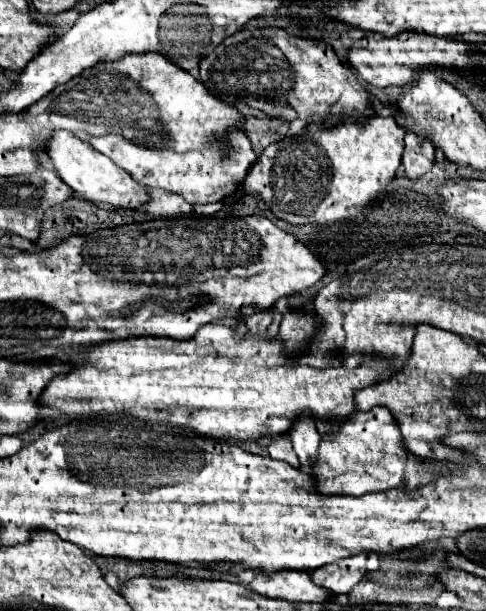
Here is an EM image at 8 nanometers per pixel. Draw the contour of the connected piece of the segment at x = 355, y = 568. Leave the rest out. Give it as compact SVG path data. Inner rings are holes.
M359 552L347 558L341 558L341 562L333 562L327 566L321 566L311 572L313 582L325 586L333 594L347 594L367 572L365 564L369 560L369 552Z

